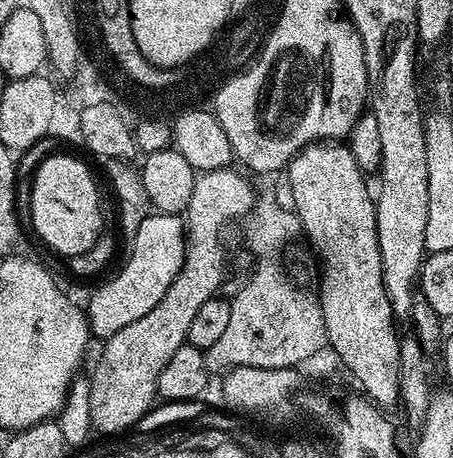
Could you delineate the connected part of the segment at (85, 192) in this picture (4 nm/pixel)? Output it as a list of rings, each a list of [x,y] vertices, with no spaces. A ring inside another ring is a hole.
[[[50,156],[39,166],[34,176],[34,189],[30,192],[30,220],[34,223],[35,234],[63,258],[84,254],[84,250],[88,250],[88,246],[92,246],[92,242],[103,235],[102,204],[98,201],[98,188],[84,161],[74,156]]]

